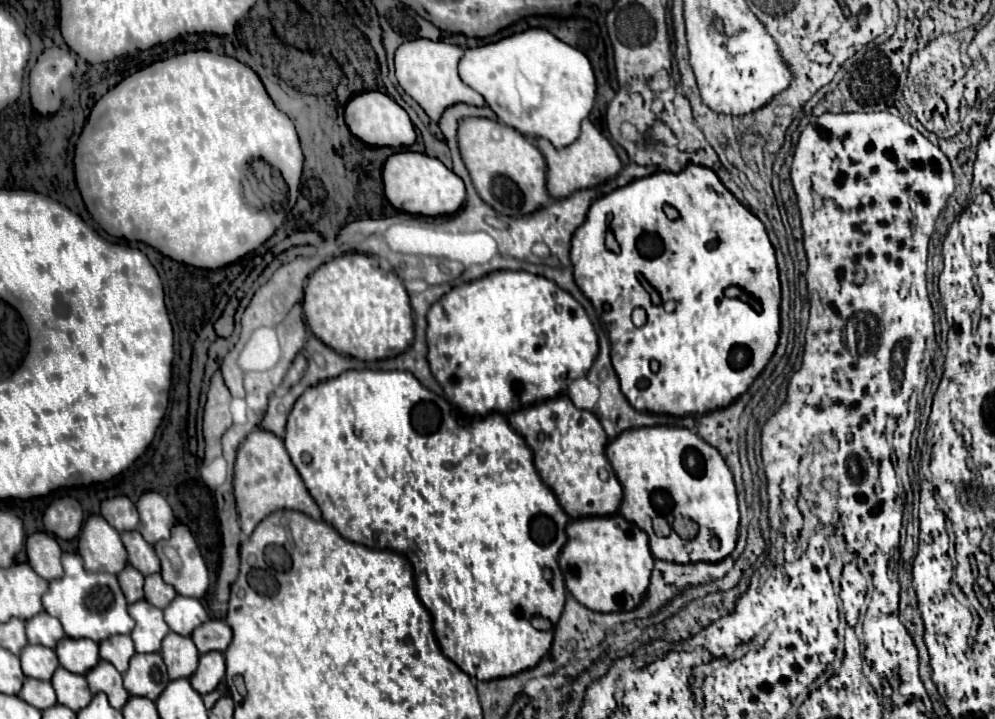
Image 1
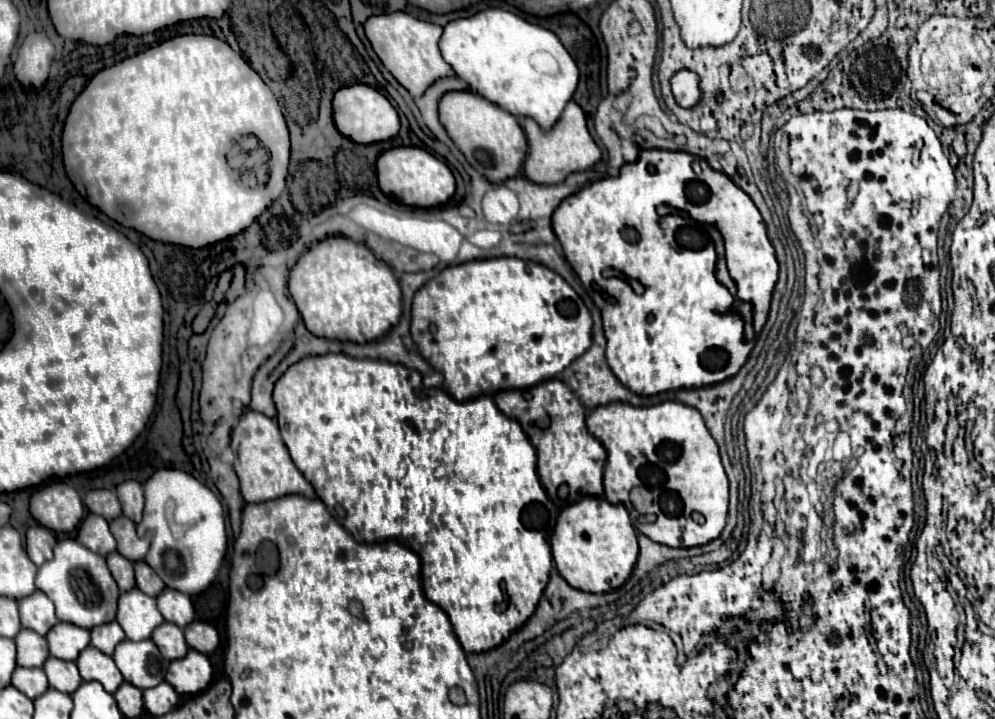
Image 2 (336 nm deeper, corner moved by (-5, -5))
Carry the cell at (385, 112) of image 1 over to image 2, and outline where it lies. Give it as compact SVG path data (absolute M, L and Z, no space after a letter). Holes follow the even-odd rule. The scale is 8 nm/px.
M351 85L351 87L339 89L333 97L333 119L335 119L337 129L345 137L349 137L355 143L363 143L363 145L377 143L377 141L389 141L401 129L401 121L399 121L395 107L379 91L367 85Z

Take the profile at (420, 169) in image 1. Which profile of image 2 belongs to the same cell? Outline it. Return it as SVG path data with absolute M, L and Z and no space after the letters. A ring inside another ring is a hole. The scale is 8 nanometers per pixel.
M395 147L385 151L377 159L377 177L385 195L395 197L409 207L439 207L445 205L455 193L455 177L451 169L435 155L419 147Z

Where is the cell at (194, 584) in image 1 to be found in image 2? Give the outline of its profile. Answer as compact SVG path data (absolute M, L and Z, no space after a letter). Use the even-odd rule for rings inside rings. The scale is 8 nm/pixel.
M159 469L143 489L147 493L147 505L137 533L139 537L151 533L151 547L145 563L149 563L169 589L187 595L203 593L213 583L227 551L221 501L195 477L175 469Z

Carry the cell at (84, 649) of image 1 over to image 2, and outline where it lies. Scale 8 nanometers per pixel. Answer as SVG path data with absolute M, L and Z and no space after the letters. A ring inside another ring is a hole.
M57 623L49 633L49 651L53 657L63 661L75 661L83 649L89 647L91 635L87 629L79 629L71 623Z

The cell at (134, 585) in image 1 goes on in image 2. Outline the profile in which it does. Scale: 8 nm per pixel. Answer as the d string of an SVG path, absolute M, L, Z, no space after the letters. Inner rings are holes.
M111 553L111 557L107 557L107 565L109 565L109 569L111 569L121 591L131 591L135 587L133 563L129 559L125 559L119 553Z

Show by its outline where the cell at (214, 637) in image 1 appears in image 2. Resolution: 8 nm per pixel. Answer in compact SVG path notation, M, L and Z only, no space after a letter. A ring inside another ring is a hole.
M193 621L191 625L187 625L187 629L183 629L187 645L199 653L213 653L219 645L219 635L215 631L215 627L211 627L209 623L203 621Z

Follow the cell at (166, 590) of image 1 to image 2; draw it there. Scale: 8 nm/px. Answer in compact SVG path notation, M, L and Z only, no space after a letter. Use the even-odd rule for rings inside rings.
M135 563L135 579L137 579L137 587L151 597L157 597L165 589L161 577L147 563Z

